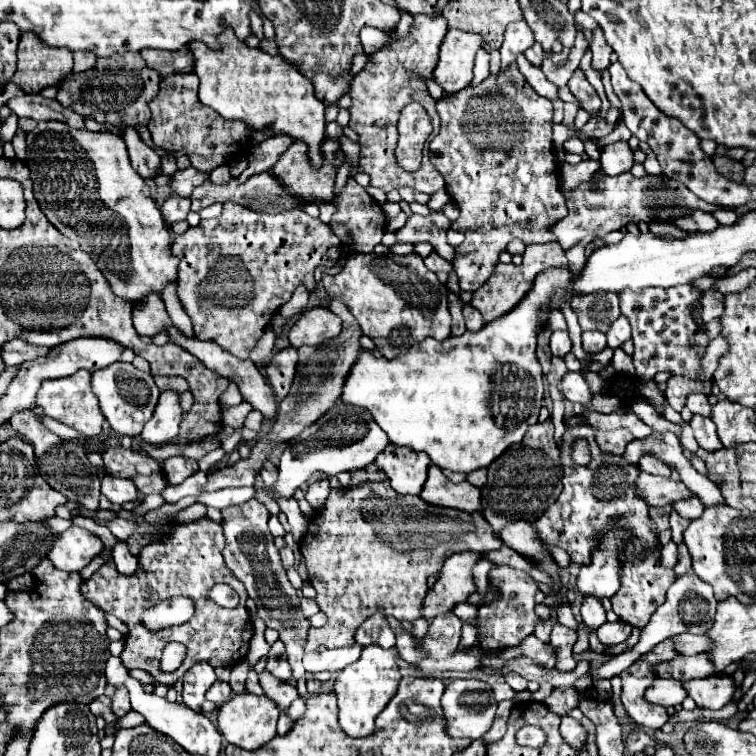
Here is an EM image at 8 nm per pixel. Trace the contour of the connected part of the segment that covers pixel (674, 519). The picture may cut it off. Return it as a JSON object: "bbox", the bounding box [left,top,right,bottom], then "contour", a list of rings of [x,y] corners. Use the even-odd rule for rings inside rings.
{"bbox":[670,509,690,544],"contour":[[[672,509],[670,513],[670,528],[672,540],[676,542],[676,544],[682,542],[682,534],[684,534],[684,530],[686,530],[688,524],[690,524],[690,520],[684,520],[676,510]]]}

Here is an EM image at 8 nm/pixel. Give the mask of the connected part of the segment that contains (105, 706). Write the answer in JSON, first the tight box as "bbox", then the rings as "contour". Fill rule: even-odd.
{"bbox":[90,696,118,724],"contour":[[[100,696],[90,704],[90,710],[94,716],[102,716],[108,724],[116,724],[118,718],[112,712],[112,700],[108,696]]]}

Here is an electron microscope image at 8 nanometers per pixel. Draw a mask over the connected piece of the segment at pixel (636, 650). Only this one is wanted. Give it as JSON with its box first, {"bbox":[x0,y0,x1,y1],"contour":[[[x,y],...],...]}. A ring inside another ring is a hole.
{"bbox":[590,570,716,684],"contour":[[[688,570],[686,574],[682,574],[680,578],[676,578],[676,582],[670,586],[668,594],[666,594],[666,602],[652,614],[650,622],[640,630],[640,640],[624,650],[622,654],[614,656],[612,660],[604,662],[600,668],[590,668],[590,674],[592,674],[592,680],[594,684],[598,680],[604,680],[604,678],[614,678],[618,674],[622,674],[632,662],[636,662],[642,654],[650,652],[656,644],[660,644],[662,640],[670,638],[670,636],[676,636],[676,634],[682,634],[682,632],[692,632],[692,634],[704,634],[708,628],[710,628],[710,622],[714,620],[714,614],[716,614],[716,598],[714,598],[714,592],[710,590],[710,586],[706,586],[706,582],[702,582],[694,570]]]}

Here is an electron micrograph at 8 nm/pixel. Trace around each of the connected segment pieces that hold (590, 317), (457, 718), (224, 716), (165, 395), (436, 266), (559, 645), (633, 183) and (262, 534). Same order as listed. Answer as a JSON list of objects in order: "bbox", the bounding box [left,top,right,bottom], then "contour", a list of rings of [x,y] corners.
[{"bbox":[572,292,620,332],"contour":[[[614,292],[580,294],[572,298],[572,306],[578,314],[578,322],[582,330],[608,332],[610,324],[620,316],[618,294]]]},{"bbox":[442,680,496,738],"contour":[[[454,680],[446,686],[446,692],[442,696],[442,708],[448,722],[448,734],[452,738],[480,738],[486,734],[486,730],[492,726],[494,712],[496,712],[496,700],[490,690],[490,686],[482,680]]]},{"bbox":[218,694,280,750],"contour":[[[238,694],[220,706],[218,730],[230,744],[240,746],[244,750],[258,750],[260,746],[264,746],[268,740],[272,740],[276,736],[278,716],[280,716],[280,710],[268,696]]]},{"bbox":[140,390,182,446],"contour":[[[170,390],[162,392],[156,412],[154,412],[152,420],[144,426],[140,440],[146,444],[154,444],[154,446],[172,442],[178,436],[180,418],[182,418],[182,410],[178,404],[178,394],[174,394]]]},{"bbox":[426,250,452,272],"contour":[[[432,250],[432,254],[426,258],[426,266],[428,266],[432,272],[438,272],[438,270],[450,272],[450,270],[452,270],[452,264],[450,264],[450,262],[446,262],[444,258],[440,258],[436,250]]]},{"bbox":[550,622,578,671],"contour":[[[554,622],[550,644],[556,648],[556,669],[571,671],[575,668],[576,661],[572,660],[572,646],[576,644],[576,640],[578,640],[578,634],[574,630]]]},{"bbox":[550,170,720,250],"contour":[[[602,170],[594,174],[594,180],[598,184],[596,190],[590,188],[590,182],[580,184],[578,188],[570,190],[566,194],[568,200],[568,216],[562,218],[560,222],[556,222],[550,232],[554,234],[554,238],[560,242],[560,246],[566,250],[582,240],[590,240],[590,238],[600,238],[608,232],[614,230],[622,230],[628,224],[640,224],[642,222],[642,208],[658,208],[658,206],[678,206],[684,204],[686,208],[706,208],[706,212],[714,212],[720,206],[716,204],[706,204],[702,200],[698,200],[694,194],[688,192],[686,186],[682,186],[680,182],[668,178],[666,176],[642,176],[636,178],[632,176],[632,172],[622,172],[618,176],[606,176]]]},{"bbox":[222,500,310,670],"contour":[[[256,500],[222,510],[222,528],[226,534],[224,558],[226,558],[226,566],[230,566],[234,576],[238,576],[240,582],[246,586],[248,596],[256,602],[258,614],[266,622],[266,626],[280,632],[280,640],[286,646],[286,654],[292,670],[300,670],[310,622],[302,616],[300,598],[294,586],[290,584],[286,570],[280,562],[278,548],[274,546],[274,536],[268,532],[268,518],[270,512],[266,510],[264,504]]]}]

